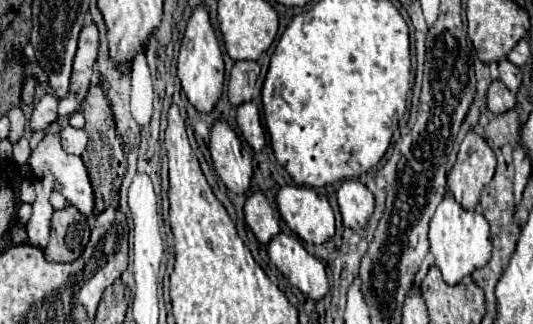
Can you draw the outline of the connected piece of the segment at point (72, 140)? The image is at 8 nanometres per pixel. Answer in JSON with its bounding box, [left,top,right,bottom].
[60,125,88,155]

